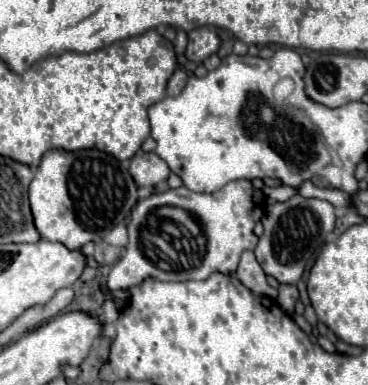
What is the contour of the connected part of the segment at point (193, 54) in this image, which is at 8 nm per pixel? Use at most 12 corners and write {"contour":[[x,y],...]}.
{"contour":[[208,26],[188,32],[184,56],[202,62],[220,46],[218,34]]}

